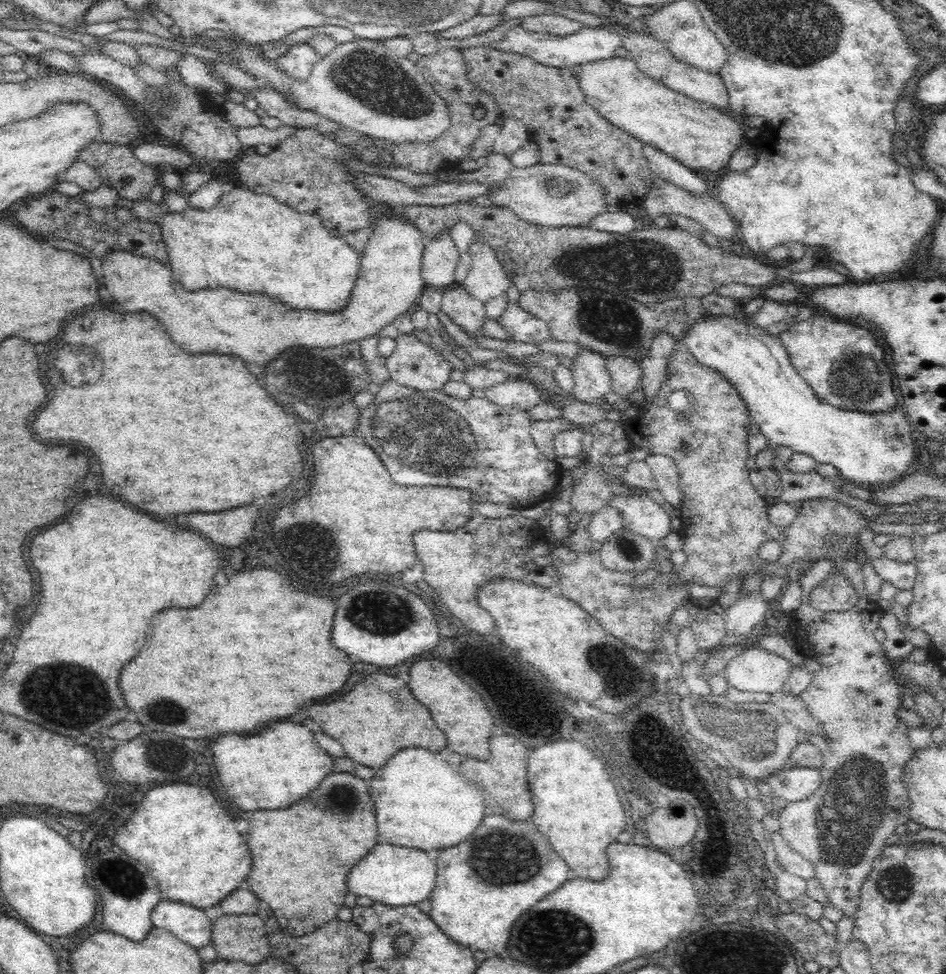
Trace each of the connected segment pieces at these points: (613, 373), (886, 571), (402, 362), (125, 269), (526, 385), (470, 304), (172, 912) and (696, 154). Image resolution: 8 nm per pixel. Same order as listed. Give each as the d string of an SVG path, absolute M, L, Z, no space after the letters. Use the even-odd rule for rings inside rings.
M606 358L606 367L612 381L611 391L628 396L641 382L641 365L626 358Z
M882 555L878 559L870 559L870 562L884 581L890 582L896 588L902 590L913 588L917 575L915 560L904 563L888 559Z
M413 333L399 334L395 342L394 351L385 361L390 378L394 382L416 390L441 390L442 386L450 380L451 366L436 348L429 348L420 342Z
M388 208L379 218L372 222L372 237L368 239L364 250L360 253L361 264L351 299L342 310L335 313L292 312L282 302L276 302L274 298L260 296L260 294L242 294L232 292L224 288L216 290L196 290L190 292L176 279L169 268L165 268L160 262L129 253L128 251L110 251L102 262L101 274L106 290L112 294L116 302L120 302L126 312L150 312L154 318L160 318L160 322L166 326L168 334L174 338L178 346L182 346L186 352L204 354L204 352L218 352L218 354L234 354L246 362L254 362L258 366L268 364L272 358L276 358L280 352L296 346L309 346L312 348L334 348L352 341L362 340L379 335L382 329L389 324L395 324L396 318L404 314L414 304L419 304L419 298L426 288L421 275L422 257L425 240L418 227L413 222L404 219L402 214L394 213L397 208Z
M510 378L502 384L486 386L486 399L498 406L528 410L544 401L540 389L527 378Z
M456 282L442 291L441 312L446 314L454 324L460 325L460 329L466 334L486 337L481 329L488 318L485 304L468 295L468 291L460 283Z
M162 899L152 908L154 927L172 933L195 949L211 942L213 921L206 917L204 909L168 899Z
M630 56L584 62L571 67L584 98L601 117L632 137L648 143L694 171L718 172L745 137L744 125L707 102L680 94L644 74Z

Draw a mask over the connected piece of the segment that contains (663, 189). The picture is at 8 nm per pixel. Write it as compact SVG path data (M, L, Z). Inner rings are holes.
M654 176L651 194L640 204L648 211L651 219L673 213L686 216L692 220L696 220L707 232L710 232L710 234L716 236L718 239L734 241L737 245L741 242L738 224L730 217L729 212L722 204L714 202L709 192L701 195L692 195L688 191Z

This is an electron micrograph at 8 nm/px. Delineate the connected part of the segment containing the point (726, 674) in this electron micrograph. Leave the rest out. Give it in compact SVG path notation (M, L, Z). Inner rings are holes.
M750 642L726 665L722 676L730 688L772 696L782 691L789 672L790 661Z

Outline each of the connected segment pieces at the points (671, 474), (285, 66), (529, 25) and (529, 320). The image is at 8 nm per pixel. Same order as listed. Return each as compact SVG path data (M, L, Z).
M649 454L645 461L653 472L654 480L658 484L658 492L666 502L678 509L683 499L683 493L680 489L676 463L669 456L659 454Z
M306 42L289 47L284 54L274 60L274 67L284 72L286 77L305 81L318 61L318 53Z
M542 12L536 16L524 16L520 18L518 28L525 32L544 32L552 35L566 36L576 30L580 30L583 24L577 20L566 18L555 12Z
M518 303L506 307L499 323L514 341L537 345L551 338L546 322L520 309Z

